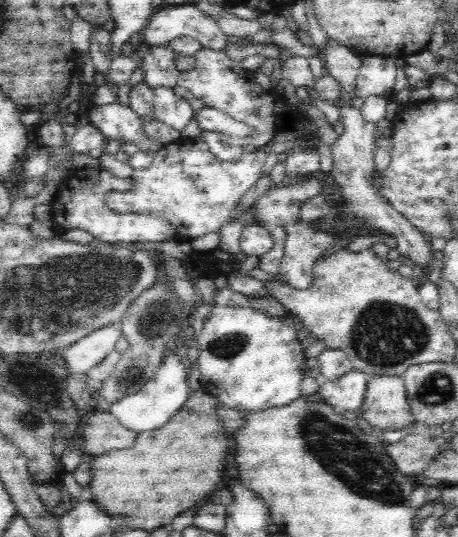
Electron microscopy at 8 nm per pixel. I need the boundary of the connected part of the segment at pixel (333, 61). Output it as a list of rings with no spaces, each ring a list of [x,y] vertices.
[[[332,40],[320,55],[325,62],[325,70],[340,81],[340,97],[350,99],[354,80],[363,63],[362,55]]]

